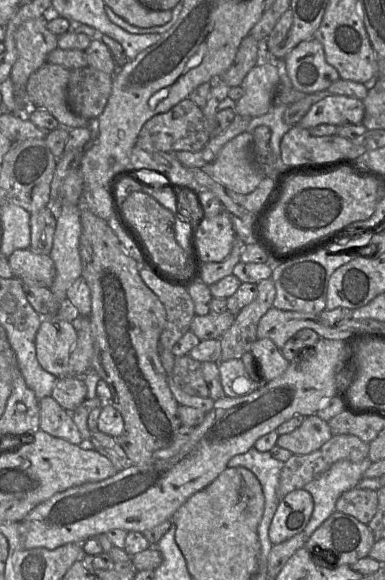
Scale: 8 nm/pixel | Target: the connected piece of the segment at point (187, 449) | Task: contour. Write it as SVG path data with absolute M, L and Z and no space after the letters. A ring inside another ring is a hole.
M320 337L313 348L299 351L299 355L289 362L289 366L281 376L267 381L249 394L239 397L224 396L216 400L213 408L206 413L203 422L194 428L188 441L173 456L152 459L144 465L129 464L107 479L72 487L38 504L19 522L24 548L53 550L68 543L84 542L96 535L106 534L112 529L142 533L170 520L177 509L193 494L206 488L226 469L232 457L244 454L260 437L276 430L295 415L304 417L314 415L326 400L335 395L335 375L343 363L344 356L343 340Z

